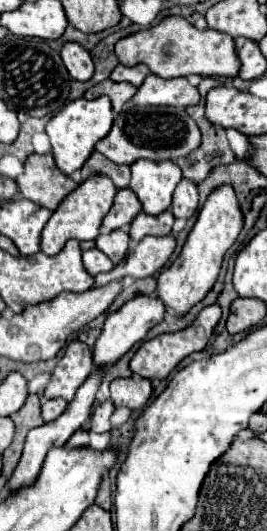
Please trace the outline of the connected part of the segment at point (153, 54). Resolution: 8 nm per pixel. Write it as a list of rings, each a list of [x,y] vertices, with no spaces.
[[[165,17],[151,29],[119,39],[115,43],[115,55],[127,67],[145,63],[159,77],[187,77],[191,73],[201,77],[235,77],[239,73],[233,37],[213,29],[199,31],[183,17]]]

